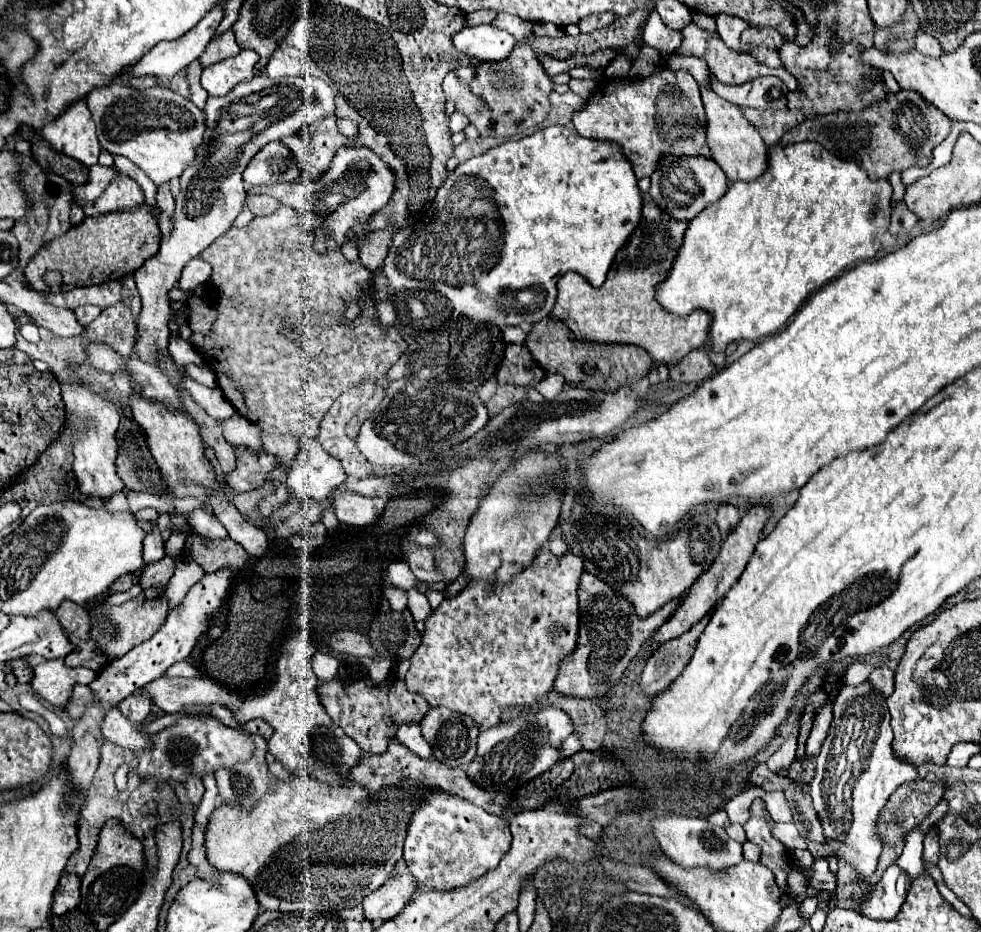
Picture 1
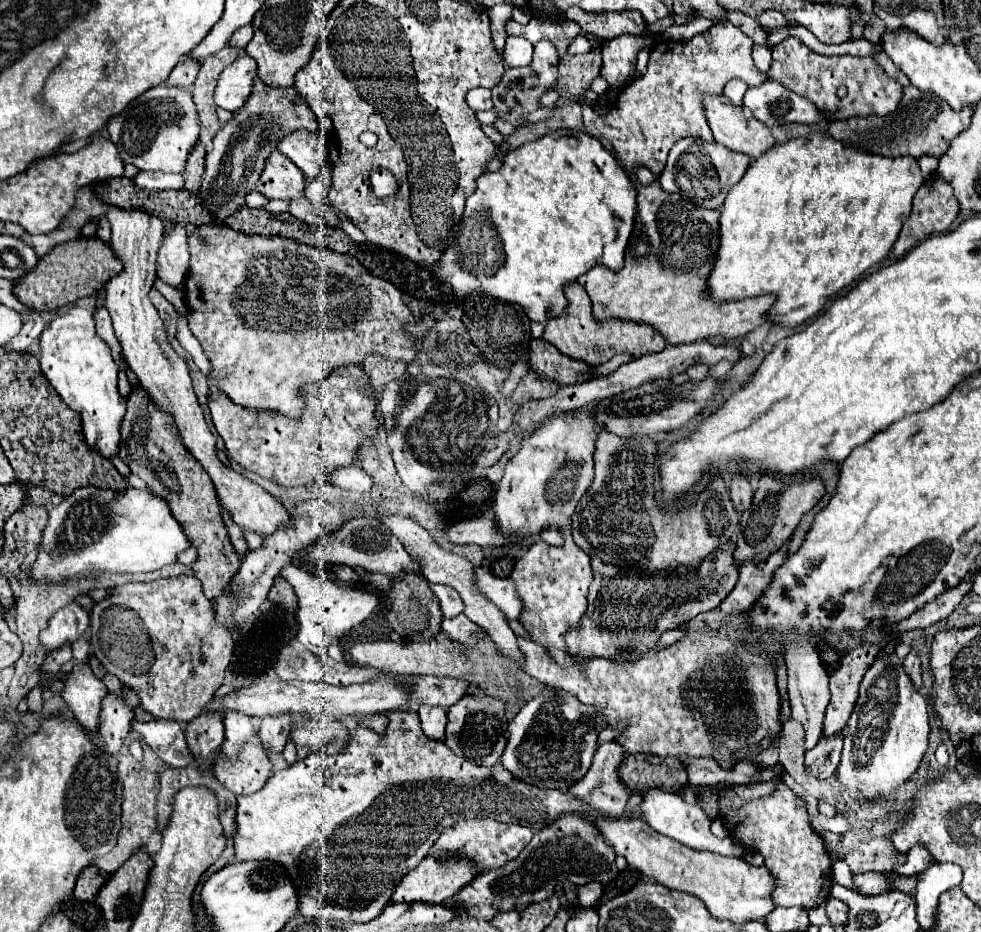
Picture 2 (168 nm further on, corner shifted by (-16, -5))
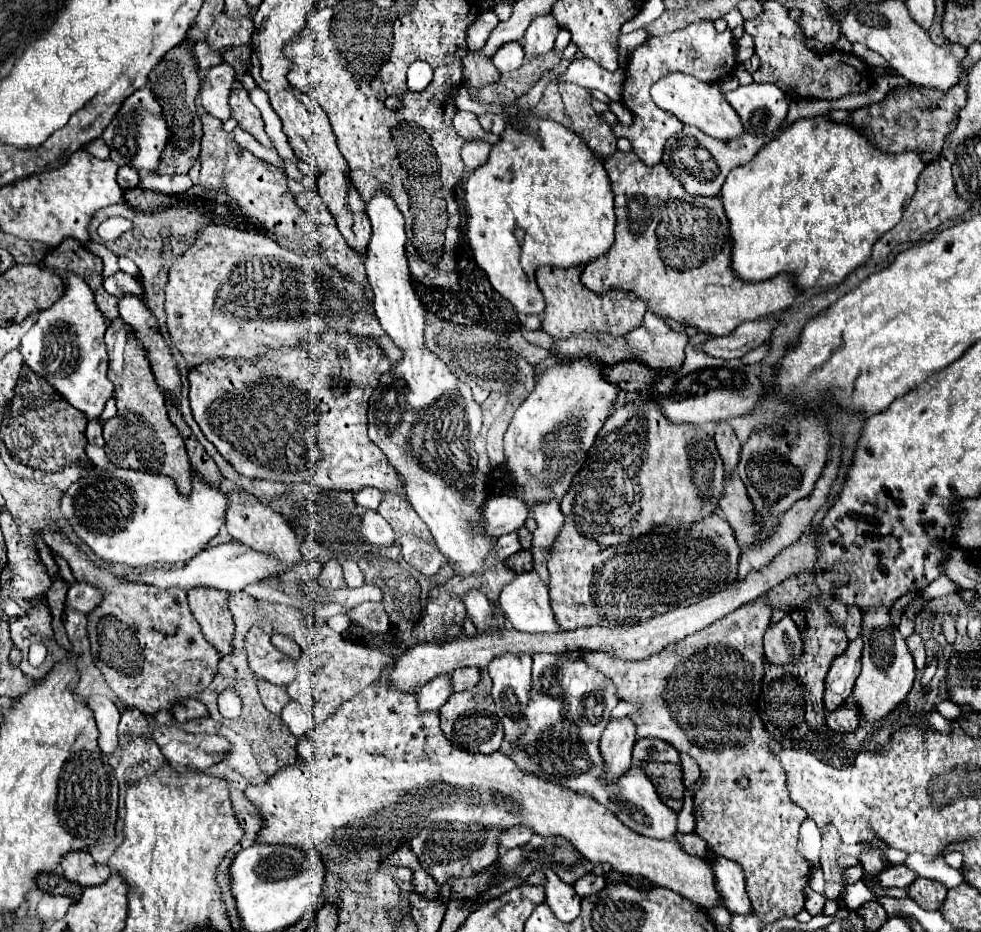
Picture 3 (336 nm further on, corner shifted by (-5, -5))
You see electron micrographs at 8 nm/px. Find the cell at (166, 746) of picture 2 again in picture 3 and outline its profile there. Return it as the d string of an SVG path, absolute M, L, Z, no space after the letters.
M159 725L159 727L155 727L153 739L161 747L167 763L171 763L173 769L179 769L179 771L183 771L183 769L205 771L207 767L211 767L215 763L221 763L231 751L231 743L221 735L209 735L209 733L191 735L191 733L185 733L183 729L179 729L175 725Z

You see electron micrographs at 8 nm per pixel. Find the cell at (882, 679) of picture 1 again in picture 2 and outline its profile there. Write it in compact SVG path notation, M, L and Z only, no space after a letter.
M908 653L906 655L906 659L904 659L904 671L910 677L914 689L920 689L922 687L922 677L920 677L920 661L918 661L916 653Z

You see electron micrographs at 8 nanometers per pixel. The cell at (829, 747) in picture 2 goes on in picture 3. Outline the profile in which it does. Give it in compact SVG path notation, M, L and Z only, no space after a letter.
M853 697L849 701L845 701L841 707L837 707L835 711L827 713L827 727L831 727L831 731L839 733L839 735L857 731L859 721L861 721L861 717L859 717L859 709L857 709Z

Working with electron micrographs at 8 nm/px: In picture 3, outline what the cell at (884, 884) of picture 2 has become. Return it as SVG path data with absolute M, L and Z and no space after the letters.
M891 865L889 869L885 869L885 873L881 873L881 877L877 877L877 883L907 889L915 879L917 879L917 873L911 871L907 865Z

